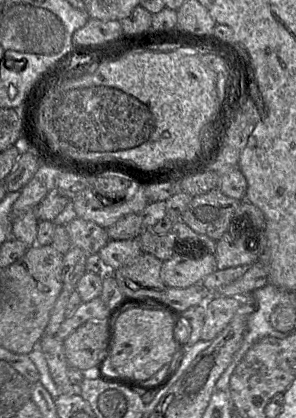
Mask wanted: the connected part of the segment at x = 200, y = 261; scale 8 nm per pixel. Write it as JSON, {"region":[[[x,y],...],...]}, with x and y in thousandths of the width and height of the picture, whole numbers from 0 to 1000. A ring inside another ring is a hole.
{"region":[[[595,593],[595,605],[571,622],[551,624],[544,639],[544,665],[564,687],[591,687],[591,689],[628,689],[652,684],[659,679],[679,677],[686,665],[699,658],[720,653],[730,644],[730,617],[720,608],[672,593],[669,598],[645,593],[645,608],[632,608],[628,603],[608,610],[608,600]]]}

